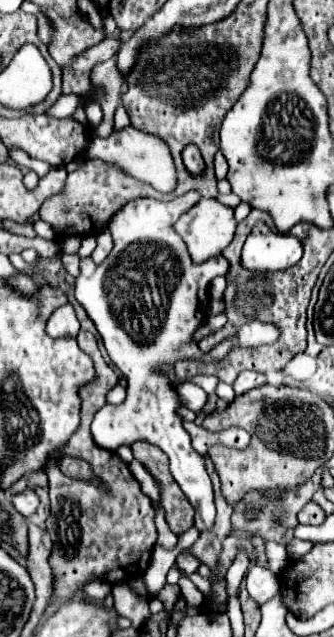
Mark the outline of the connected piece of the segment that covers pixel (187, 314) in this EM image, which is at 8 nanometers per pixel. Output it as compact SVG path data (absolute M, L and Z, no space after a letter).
M189 191L167 203L157 199L135 199L123 205L109 221L113 249L107 259L103 263L95 263L91 257L81 259L81 273L75 281L75 299L97 325L111 361L127 379L125 401L119 405L105 405L95 413L95 421L91 423L95 443L107 451L131 445L139 439L161 447L171 461L175 481L195 509L197 531L209 531L215 525L211 479L203 457L191 447L191 435L185 431L183 419L177 413L177 409L183 407L181 397L169 384L167 373L161 367L175 365L177 361L217 363L219 359L213 359L213 355L225 357L235 347L275 343L281 329L275 323L251 319L241 325L235 335L223 339L210 351L211 355L199 351L193 337L207 319L209 283L217 275L227 275L231 267L223 255L199 265L193 263L187 245L173 229L175 221L199 199L199 191Z

